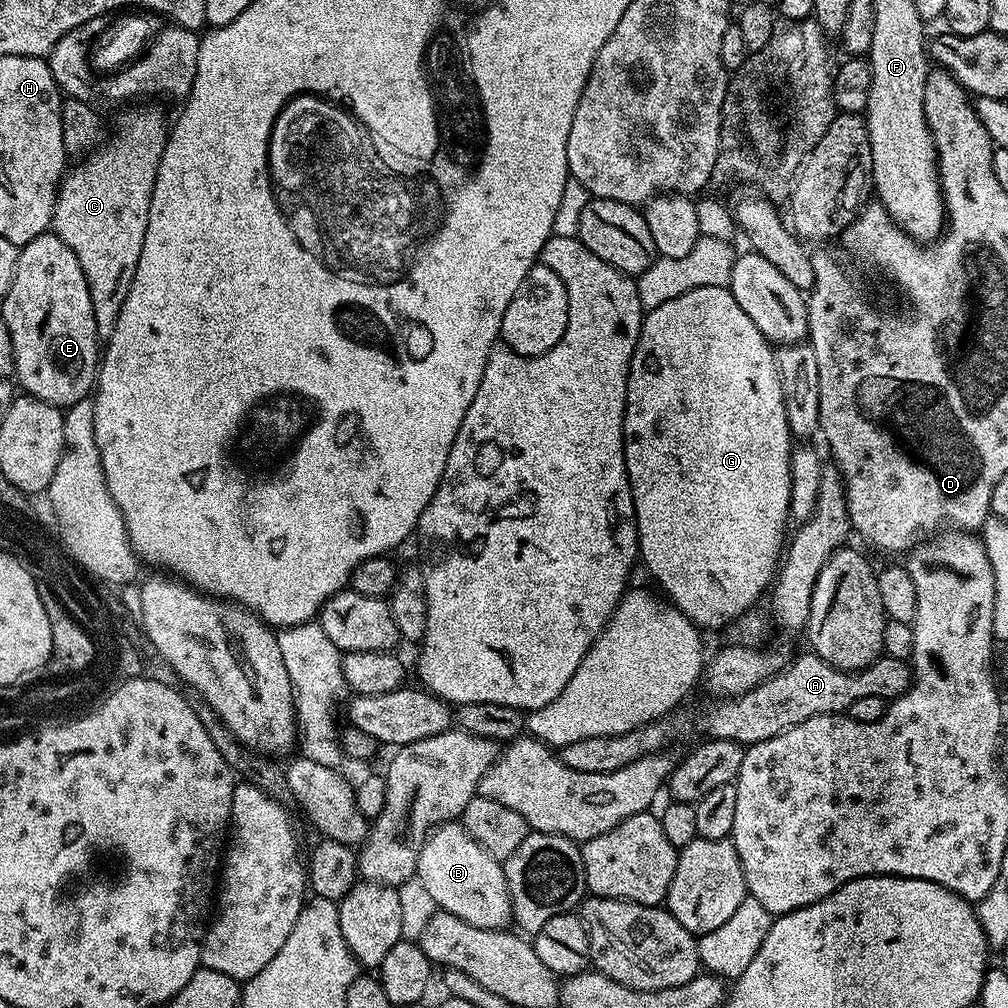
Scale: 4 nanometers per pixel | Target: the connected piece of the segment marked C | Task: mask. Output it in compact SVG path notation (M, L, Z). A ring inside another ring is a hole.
M144 104L141 108L132 108L116 120L116 129L111 129L105 143L93 148L87 156L67 169L56 192L56 205L52 215L51 231L55 232L70 250L86 274L90 290L90 302L94 306L94 322L101 337L108 337L122 314L122 302L130 294L130 282L134 282L134 270L138 266L138 257L142 254L142 238L146 238L146 226L150 218L150 198L154 182L158 178L158 166L162 162L162 150L170 131L170 120L164 117L160 108L151 108Z

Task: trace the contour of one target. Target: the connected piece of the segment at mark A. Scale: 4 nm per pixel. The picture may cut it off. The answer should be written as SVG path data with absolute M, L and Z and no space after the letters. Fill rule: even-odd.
M805 650L796 661L788 662L760 685L740 696L721 699L720 704L708 704L696 720L696 728L713 740L732 740L735 744L757 744L774 738L798 722L815 716L834 716L847 713L858 698L897 700L912 685L912 666L908 660L879 655L872 664L856 672L836 669L811 650Z

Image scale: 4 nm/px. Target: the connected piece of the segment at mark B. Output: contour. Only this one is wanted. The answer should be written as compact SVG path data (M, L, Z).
M449 822L432 829L418 854L415 879L442 912L449 912L470 926L486 930L509 927L512 920L510 890L506 886L504 865L495 860L474 838L470 838L463 823Z

